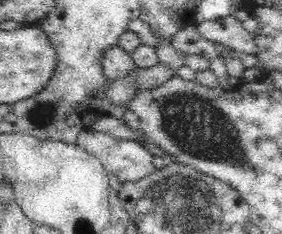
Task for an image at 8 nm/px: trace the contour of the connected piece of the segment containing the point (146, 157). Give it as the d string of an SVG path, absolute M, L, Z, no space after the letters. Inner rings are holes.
M81 131L77 145L95 156L121 183L139 181L155 171L154 149L139 142L117 140L105 133Z

